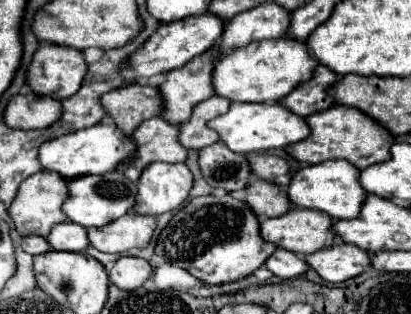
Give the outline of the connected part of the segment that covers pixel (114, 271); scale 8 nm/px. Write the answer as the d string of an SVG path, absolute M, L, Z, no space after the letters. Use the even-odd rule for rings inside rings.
M123 256L115 262L115 266L109 272L109 278L115 286L123 290L135 290L143 286L143 282L151 276L153 266L137 256Z

